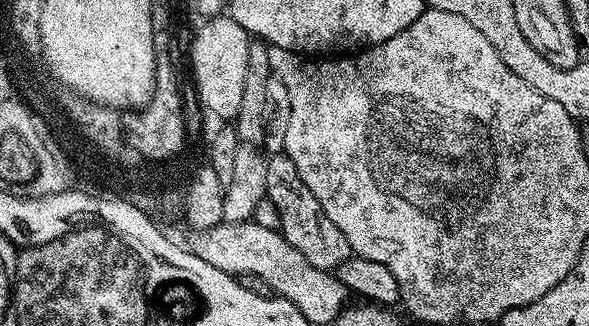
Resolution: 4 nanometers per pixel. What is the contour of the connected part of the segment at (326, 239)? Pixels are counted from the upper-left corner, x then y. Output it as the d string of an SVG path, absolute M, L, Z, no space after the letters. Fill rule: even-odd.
M273 152L267 158L267 188L265 196L269 198L271 204L275 206L278 212L278 224L281 235L307 260L307 264L315 264L315 268L336 271L337 266L351 257L351 251L347 244L347 236L327 220L327 212L315 200L311 188L303 184L295 164L284 152Z

